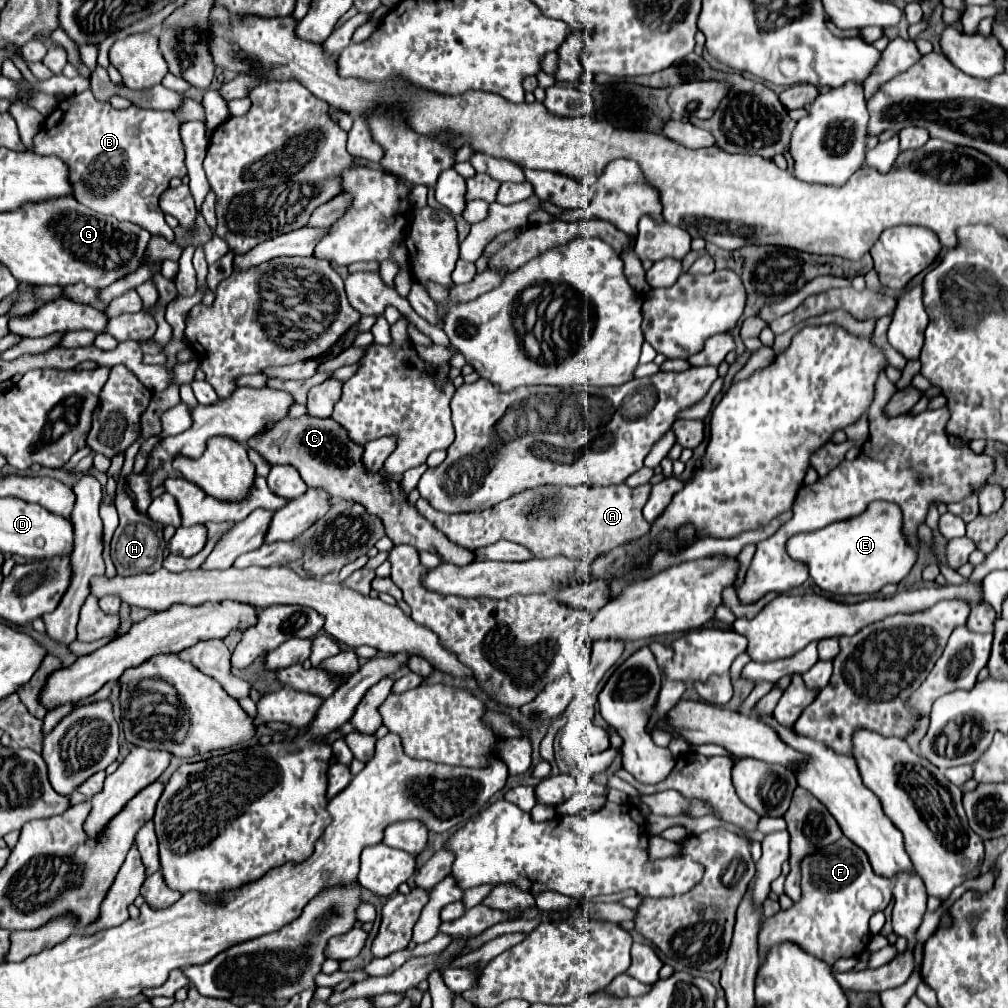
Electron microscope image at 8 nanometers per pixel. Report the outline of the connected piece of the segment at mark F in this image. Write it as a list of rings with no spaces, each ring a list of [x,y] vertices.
[[[842,836],[838,842],[802,860],[802,900],[790,910],[778,912],[774,918],[764,918],[758,944],[770,948],[792,942],[832,966],[838,958],[858,956],[866,950],[872,938],[868,918],[874,912],[884,910],[890,898],[892,882],[876,876],[866,852]]]

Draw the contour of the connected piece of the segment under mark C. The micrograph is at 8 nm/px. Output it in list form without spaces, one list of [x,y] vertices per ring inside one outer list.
[[[284,418],[270,432],[258,438],[250,438],[248,446],[258,450],[258,454],[270,464],[292,464],[294,468],[298,468],[300,476],[310,488],[322,488],[332,498],[362,504],[368,514],[374,514],[382,520],[386,536],[394,544],[408,544],[414,546],[418,552],[434,552],[440,556],[442,562],[458,566],[472,562],[472,552],[462,550],[462,546],[458,544],[452,544],[426,518],[422,518],[412,504],[406,502],[396,480],[384,478],[380,474],[368,474],[364,470],[360,462],[362,446],[354,446],[354,442],[350,442],[346,434],[342,434],[342,430],[338,430],[338,426],[330,422],[330,418]]]

